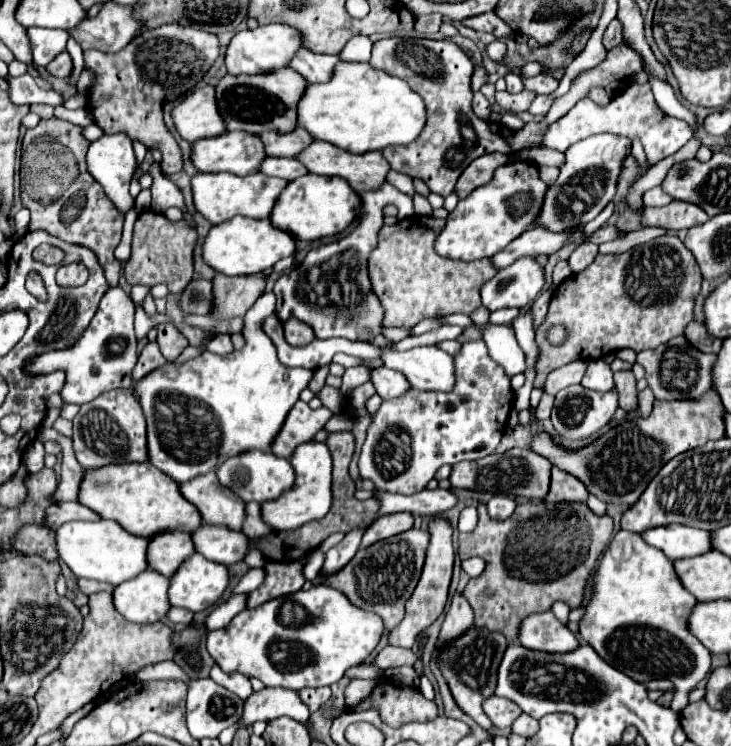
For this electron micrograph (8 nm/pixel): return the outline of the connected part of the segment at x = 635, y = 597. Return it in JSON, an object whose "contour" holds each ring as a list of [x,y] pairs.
{"contour":[[[620,530],[608,544],[608,550],[604,552],[604,558],[596,570],[594,592],[588,600],[586,616],[580,620],[580,634],[600,654],[600,658],[636,682],[644,684],[654,678],[672,680],[676,686],[672,710],[680,714],[688,704],[690,690],[696,688],[710,672],[710,652],[694,638],[694,634],[690,636],[690,628],[686,628],[686,618],[696,604],[698,600],[682,586],[678,574],[674,574],[674,562],[666,558],[666,554],[648,546],[638,534]]]}

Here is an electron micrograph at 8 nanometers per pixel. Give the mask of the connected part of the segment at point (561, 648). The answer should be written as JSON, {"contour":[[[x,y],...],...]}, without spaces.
{"contour":[[[552,612],[528,616],[520,626],[520,644],[548,654],[568,654],[580,646],[578,638]]]}

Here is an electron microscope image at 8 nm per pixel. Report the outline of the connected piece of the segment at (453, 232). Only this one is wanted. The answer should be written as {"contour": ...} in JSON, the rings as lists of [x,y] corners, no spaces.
{"contour":[[[514,160],[496,168],[492,180],[472,190],[446,218],[446,228],[436,238],[436,252],[444,258],[466,262],[494,256],[506,248],[506,242],[512,242],[536,224],[546,190],[548,184],[540,178],[540,168],[532,160]]]}

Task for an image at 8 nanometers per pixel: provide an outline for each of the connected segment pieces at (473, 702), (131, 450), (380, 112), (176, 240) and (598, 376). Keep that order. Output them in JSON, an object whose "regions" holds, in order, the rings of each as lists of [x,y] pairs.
{"regions":[[[[474,626],[464,636],[460,636],[456,642],[446,646],[440,654],[442,674],[444,674],[450,690],[452,690],[452,696],[454,696],[456,704],[486,730],[494,728],[494,724],[490,722],[490,718],[486,718],[486,714],[482,710],[482,702],[486,698],[490,698],[496,690],[498,666],[502,662],[502,656],[504,656],[506,648],[508,648],[508,642],[502,634],[488,632],[488,630],[482,630],[482,628]]],[[[110,390],[100,398],[82,404],[74,418],[74,452],[84,470],[108,464],[146,462],[146,420],[132,390]]],[[[340,62],[330,82],[310,84],[306,88],[306,94],[298,102],[298,124],[306,128],[316,140],[332,142],[352,154],[364,154],[370,150],[384,150],[386,146],[394,144],[414,142],[426,126],[426,104],[418,92],[410,90],[410,86],[402,82],[402,78],[394,78],[382,70],[372,68],[370,64]]],[[[144,210],[140,212],[134,224],[134,240],[132,240],[132,256],[124,264],[124,276],[128,284],[142,284],[142,286],[156,286],[166,284],[170,292],[182,292],[194,274],[194,246],[198,234],[192,230],[184,220],[170,222],[164,218],[162,212]]],[[[602,358],[590,360],[588,370],[586,370],[584,378],[582,378],[582,386],[590,388],[590,390],[600,390],[600,392],[612,390],[614,388],[614,380],[612,380],[610,364],[606,364]]]]}

